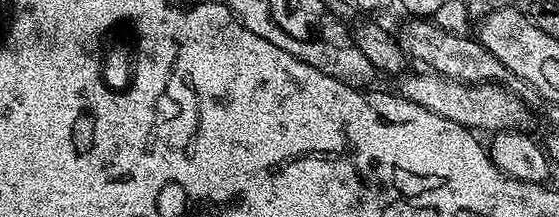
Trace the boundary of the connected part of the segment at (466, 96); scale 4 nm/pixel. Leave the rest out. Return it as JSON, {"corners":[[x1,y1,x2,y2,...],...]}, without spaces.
{"corners":[[407,71,398,78,398,96,409,99,429,111,433,115,441,115,445,119,453,119,453,123,461,123,472,131,491,129,490,131,527,131,532,127,531,113,527,105,515,93,507,90,503,83,484,83,482,85,466,85,464,81,449,79,440,73]]}

